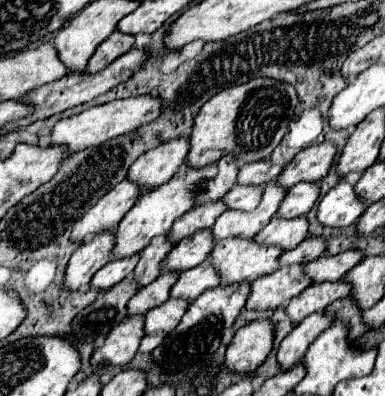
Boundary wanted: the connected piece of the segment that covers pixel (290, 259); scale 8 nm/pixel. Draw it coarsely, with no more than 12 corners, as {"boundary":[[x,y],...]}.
{"boundary":[[324,237],[284,251],[280,265],[306,265],[326,251]]}

